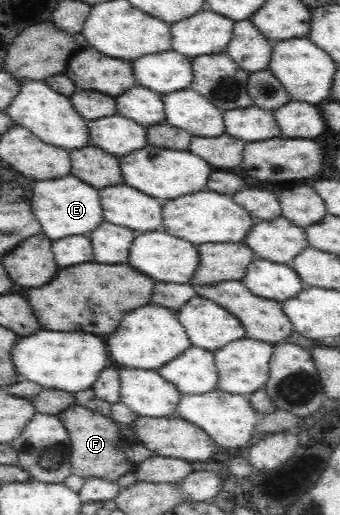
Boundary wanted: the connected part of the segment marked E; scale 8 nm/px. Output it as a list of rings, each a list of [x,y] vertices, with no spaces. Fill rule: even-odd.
[[[77,176],[57,177],[54,180],[34,182],[34,196],[31,197],[31,207],[39,220],[44,234],[50,240],[60,240],[67,236],[90,234],[104,221],[103,210],[98,189],[86,184]]]

